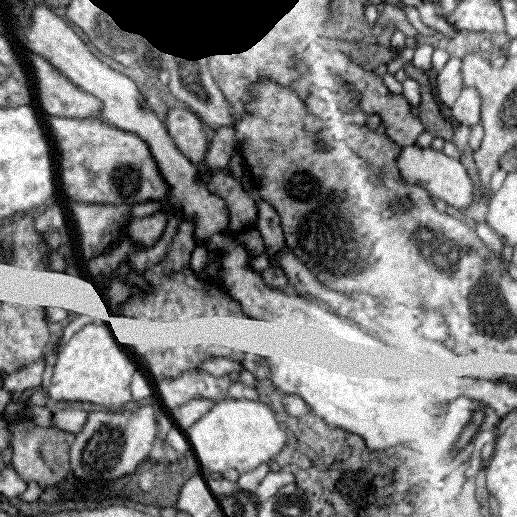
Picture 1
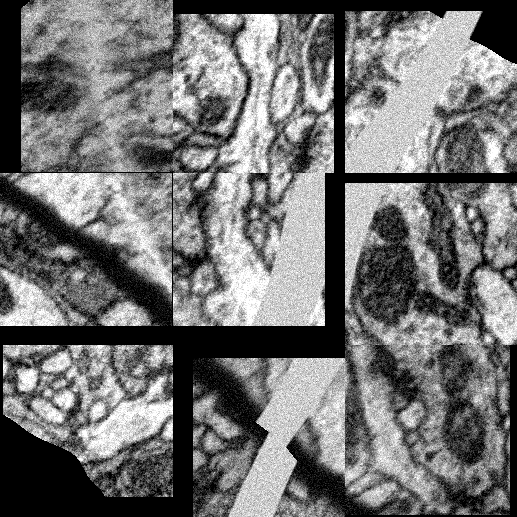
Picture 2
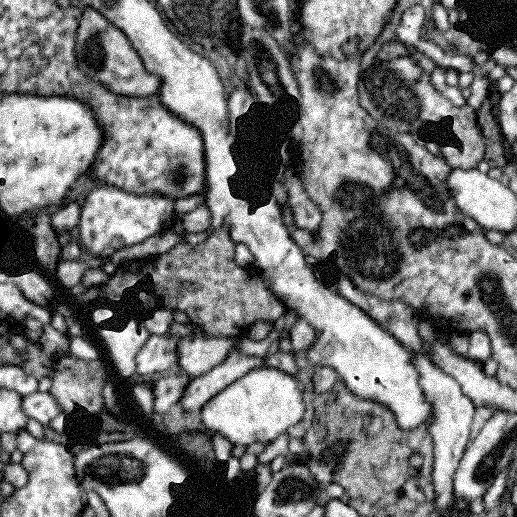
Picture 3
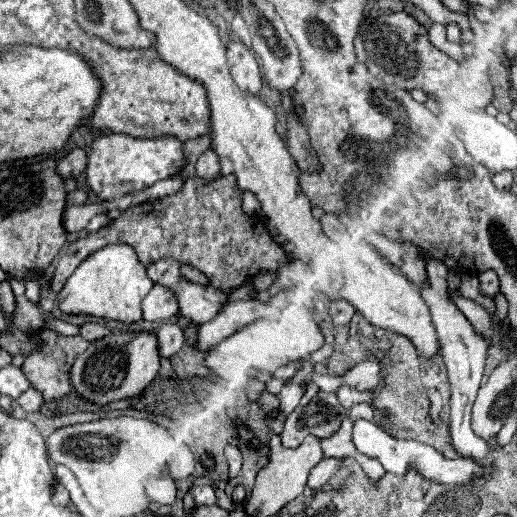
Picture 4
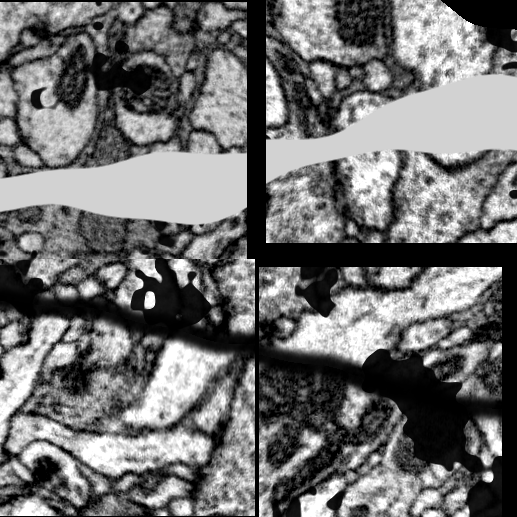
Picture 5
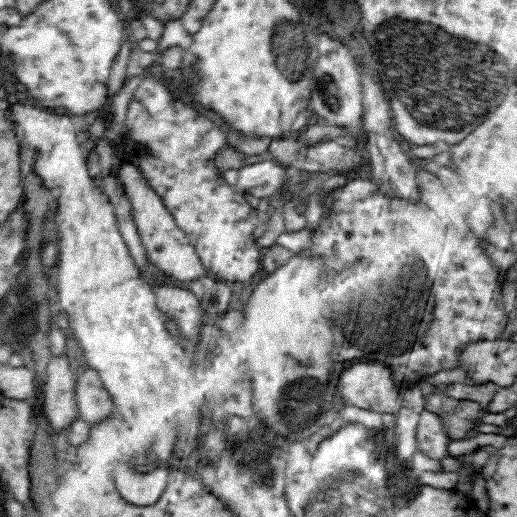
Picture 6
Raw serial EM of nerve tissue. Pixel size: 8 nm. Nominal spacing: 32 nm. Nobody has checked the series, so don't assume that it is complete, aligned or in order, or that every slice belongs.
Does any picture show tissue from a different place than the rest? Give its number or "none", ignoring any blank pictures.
6

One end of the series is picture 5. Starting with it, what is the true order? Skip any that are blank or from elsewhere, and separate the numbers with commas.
5, 4, 3, 2, 1

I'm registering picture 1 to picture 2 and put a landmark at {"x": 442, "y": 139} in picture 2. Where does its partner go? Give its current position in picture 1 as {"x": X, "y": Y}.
{"x": 303, "y": 94}

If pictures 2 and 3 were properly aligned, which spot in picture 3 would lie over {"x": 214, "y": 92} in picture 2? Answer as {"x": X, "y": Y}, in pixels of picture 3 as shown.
{"x": 171, "y": 159}

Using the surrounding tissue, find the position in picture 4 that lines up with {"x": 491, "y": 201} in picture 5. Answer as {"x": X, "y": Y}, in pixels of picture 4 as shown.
{"x": 119, "y": 40}

